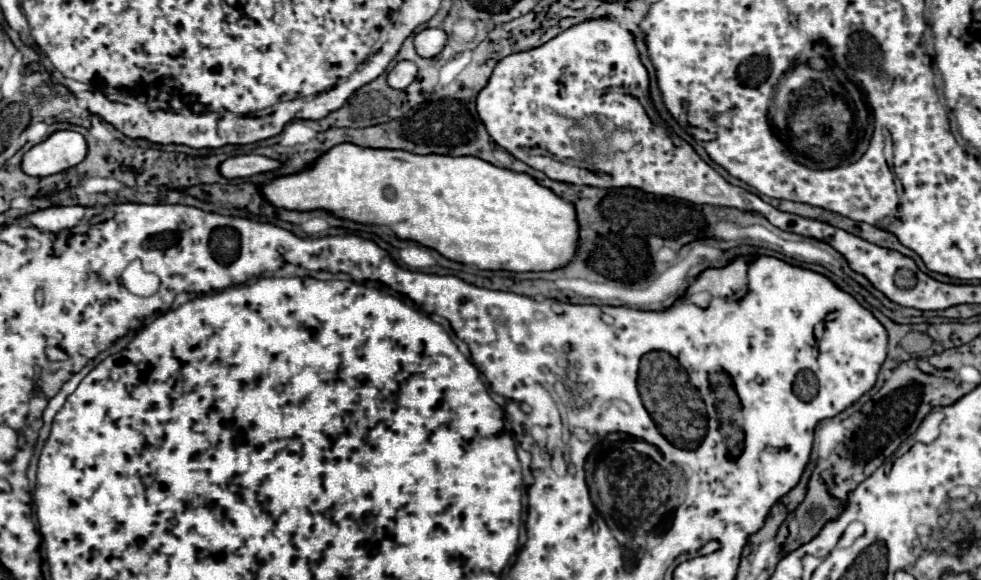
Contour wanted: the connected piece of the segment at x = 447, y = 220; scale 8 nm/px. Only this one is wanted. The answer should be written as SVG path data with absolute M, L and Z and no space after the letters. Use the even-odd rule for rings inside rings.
M338 144L334 146L330 152L322 154L316 164L304 172L298 174L290 174L290 176L282 176L276 178L272 184L262 186L262 194L278 208L288 208L288 210L316 210L316 208L324 208L330 214L334 214L336 218L346 218L346 220L354 220L360 224L378 224L378 226L388 226L398 238L402 240L414 240L426 248L438 250L442 256L462 262L462 264L474 264L482 270L508 270L508 272L542 272L542 270L556 270L556 268L564 268L564 264L568 264L568 260L572 260L572 256L576 254L576 206L560 196L556 196L550 188L544 188L542 184L538 184L532 176L528 174L520 174L508 168L498 168L494 164L488 164L486 160L480 160L476 156L438 156L438 154L428 154L428 156L418 156L418 154L410 154L404 150L374 150L374 148L362 148L356 144ZM392 186L396 192L394 200L388 200L384 196L384 188Z

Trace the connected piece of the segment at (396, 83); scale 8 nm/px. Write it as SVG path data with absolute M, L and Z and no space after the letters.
M398 62L390 72L388 72L388 84L392 88L404 90L412 80L416 78L416 64L414 62Z

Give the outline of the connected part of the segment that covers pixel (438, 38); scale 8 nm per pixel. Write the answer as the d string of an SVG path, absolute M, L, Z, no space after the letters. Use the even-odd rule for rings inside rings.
M424 28L422 32L416 34L414 46L422 58L434 58L436 54L442 52L442 48L446 46L446 40L448 36L442 28Z

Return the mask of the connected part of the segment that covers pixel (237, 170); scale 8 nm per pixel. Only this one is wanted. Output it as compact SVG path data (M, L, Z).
M246 154L246 156L226 158L220 164L220 174L224 178L250 178L254 174L278 170L280 166L282 166L280 160L274 160L268 156L258 156L258 154Z

